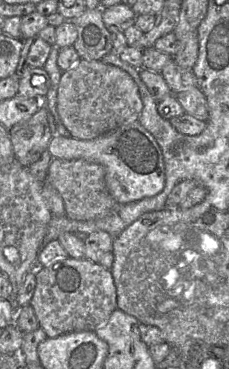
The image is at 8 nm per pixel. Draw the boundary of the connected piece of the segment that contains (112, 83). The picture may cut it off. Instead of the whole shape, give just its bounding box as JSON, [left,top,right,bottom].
[57,59,143,140]

